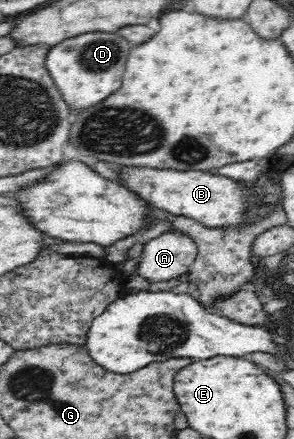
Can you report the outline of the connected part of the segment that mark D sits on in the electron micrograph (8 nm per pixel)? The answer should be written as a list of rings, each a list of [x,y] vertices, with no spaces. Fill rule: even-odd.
[[[117,32],[82,33],[53,46],[45,63],[66,104],[78,112],[97,105],[121,87],[121,75],[131,49],[131,44]]]

